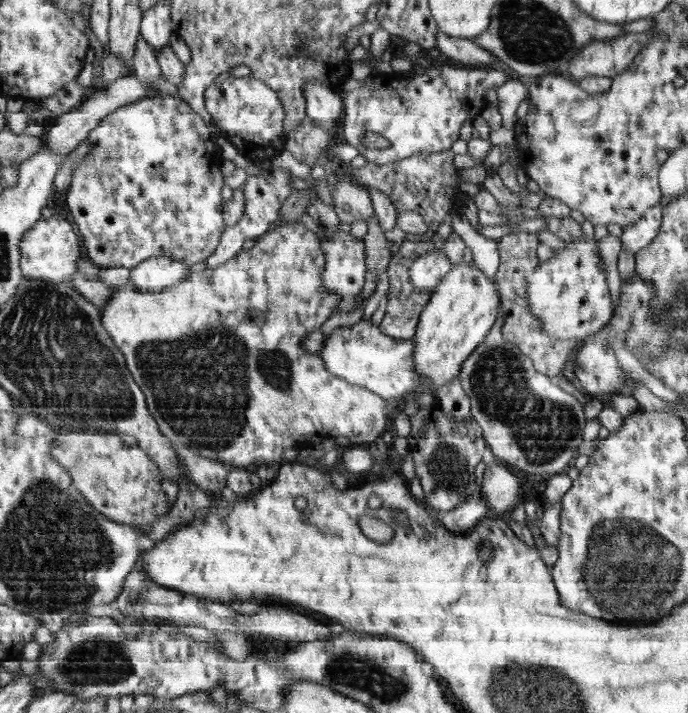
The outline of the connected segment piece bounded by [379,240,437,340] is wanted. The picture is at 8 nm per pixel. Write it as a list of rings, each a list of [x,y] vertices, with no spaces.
[[[425,240],[405,242],[401,246],[401,252],[395,254],[395,258],[389,264],[389,282],[391,282],[391,288],[389,288],[389,294],[387,294],[389,296],[389,306],[387,306],[387,316],[385,316],[385,320],[379,328],[383,330],[383,334],[393,336],[395,340],[415,340],[417,338],[421,316],[423,316],[427,304],[433,300],[433,294],[437,290],[437,288],[419,288],[419,286],[413,284],[411,268],[427,252],[429,252],[429,248],[427,248]]]

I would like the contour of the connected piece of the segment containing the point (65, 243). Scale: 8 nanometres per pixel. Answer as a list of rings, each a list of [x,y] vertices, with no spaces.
[[[39,220],[19,242],[19,256],[21,256],[21,270],[25,280],[29,282],[51,282],[51,284],[65,284],[73,278],[79,258],[85,256],[83,240],[75,228],[65,220]]]

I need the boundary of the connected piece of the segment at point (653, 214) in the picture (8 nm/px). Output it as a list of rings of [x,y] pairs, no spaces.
[[[661,198],[653,208],[649,208],[649,212],[645,212],[645,216],[641,216],[641,222],[633,224],[631,228],[625,228],[621,234],[623,246],[627,246],[633,254],[645,250],[651,244],[651,240],[657,236],[657,228],[661,226],[665,206],[667,200]]]

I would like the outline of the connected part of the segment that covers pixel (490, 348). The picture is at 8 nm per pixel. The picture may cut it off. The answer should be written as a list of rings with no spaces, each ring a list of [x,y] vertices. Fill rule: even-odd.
[[[493,324],[489,336],[469,356],[459,382],[471,398],[471,420],[483,430],[493,460],[529,476],[561,474],[577,458],[577,446],[583,442],[581,434],[585,426],[581,404],[551,384],[533,366],[529,356],[507,342],[501,324]]]

